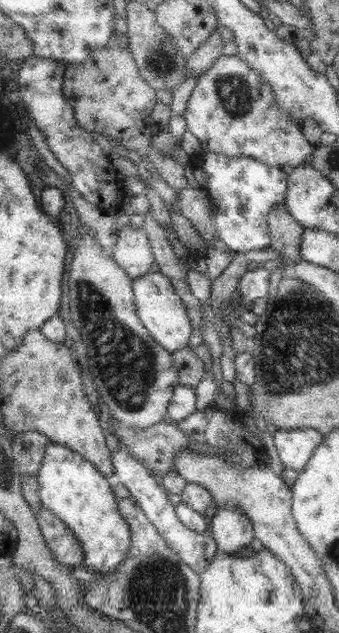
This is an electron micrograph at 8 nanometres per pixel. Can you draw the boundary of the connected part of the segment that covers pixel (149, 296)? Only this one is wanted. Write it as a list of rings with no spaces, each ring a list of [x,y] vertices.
[[[161,270],[148,272],[134,279],[133,288],[136,293],[138,314],[153,338],[173,353],[188,347],[194,324],[188,315],[188,307],[185,306],[172,279],[165,276]]]

